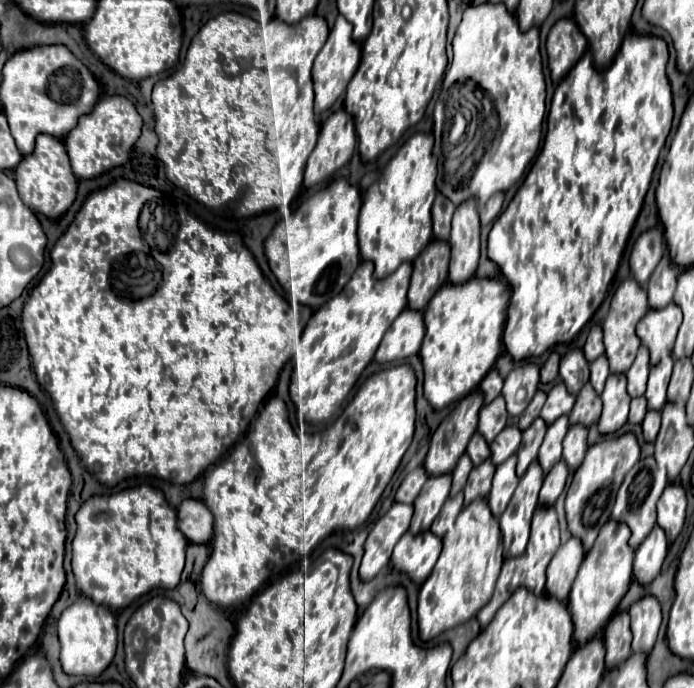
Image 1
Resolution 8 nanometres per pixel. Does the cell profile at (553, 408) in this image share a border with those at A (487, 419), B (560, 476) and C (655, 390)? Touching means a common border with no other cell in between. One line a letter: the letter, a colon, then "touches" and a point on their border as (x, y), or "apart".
A: apart
B: apart
C: apart

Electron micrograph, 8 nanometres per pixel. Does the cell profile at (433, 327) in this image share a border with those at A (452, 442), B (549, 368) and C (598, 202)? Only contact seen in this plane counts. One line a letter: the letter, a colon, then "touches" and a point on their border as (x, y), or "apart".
A: touches (467, 394)
B: apart
C: touches (506, 309)

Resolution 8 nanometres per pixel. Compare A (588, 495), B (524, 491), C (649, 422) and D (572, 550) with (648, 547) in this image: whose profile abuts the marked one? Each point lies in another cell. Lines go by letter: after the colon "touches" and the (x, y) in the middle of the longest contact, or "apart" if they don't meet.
A: apart
B: apart
C: apart
D: apart

